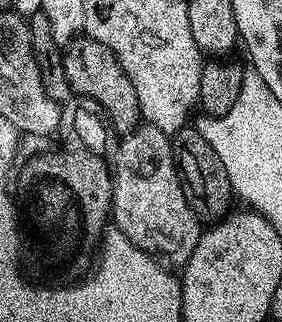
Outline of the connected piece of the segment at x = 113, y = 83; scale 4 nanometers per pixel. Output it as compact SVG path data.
M80 35L72 41L66 42L63 53L63 66L65 76L71 85L72 94L81 96L83 99L90 99L99 107L110 110L112 125L117 127L120 135L126 135L140 124L141 114L139 112L139 100L137 91L133 91L133 83L129 83L129 75L121 67L119 56L105 43L99 43L97 39Z

